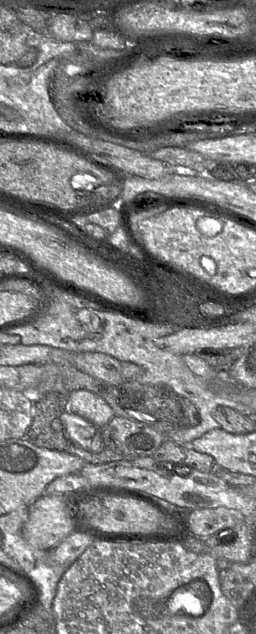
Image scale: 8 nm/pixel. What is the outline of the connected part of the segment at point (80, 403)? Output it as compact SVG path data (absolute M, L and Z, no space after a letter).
M74 390L69 393L68 411L98 427L105 427L114 417L111 406L100 396L88 390Z

